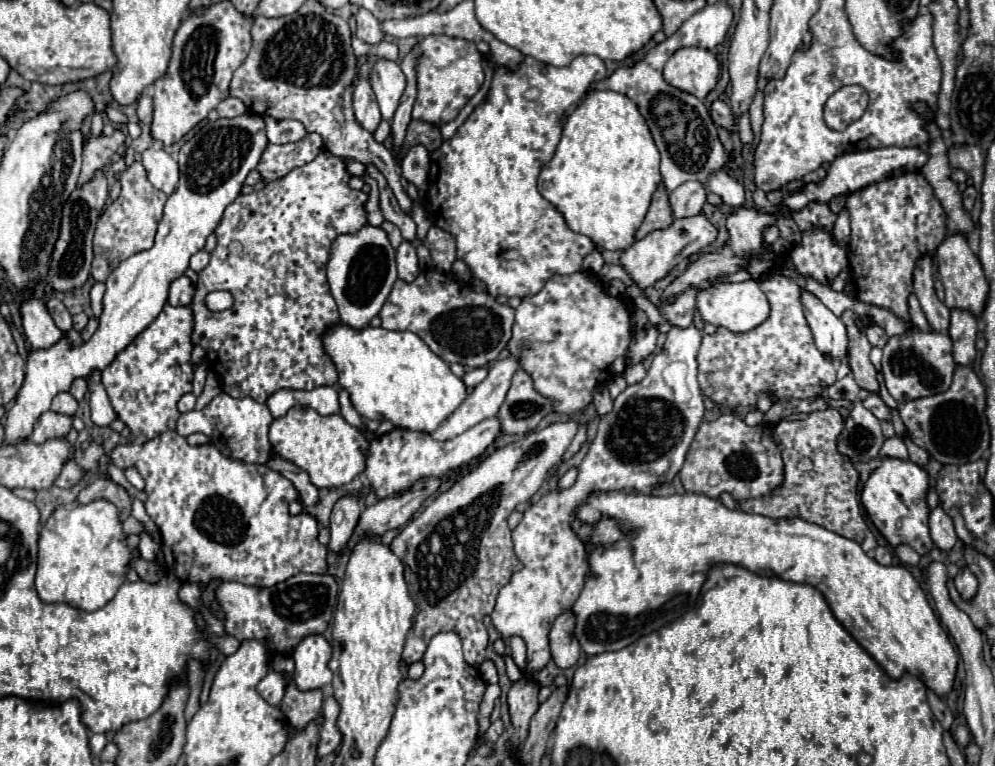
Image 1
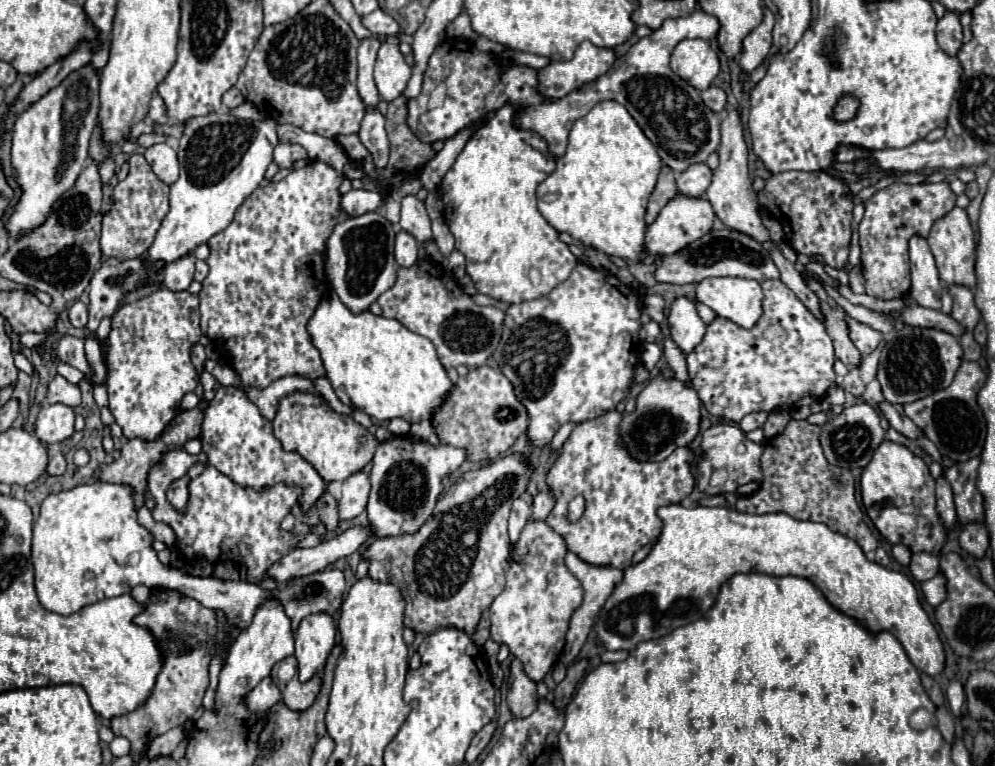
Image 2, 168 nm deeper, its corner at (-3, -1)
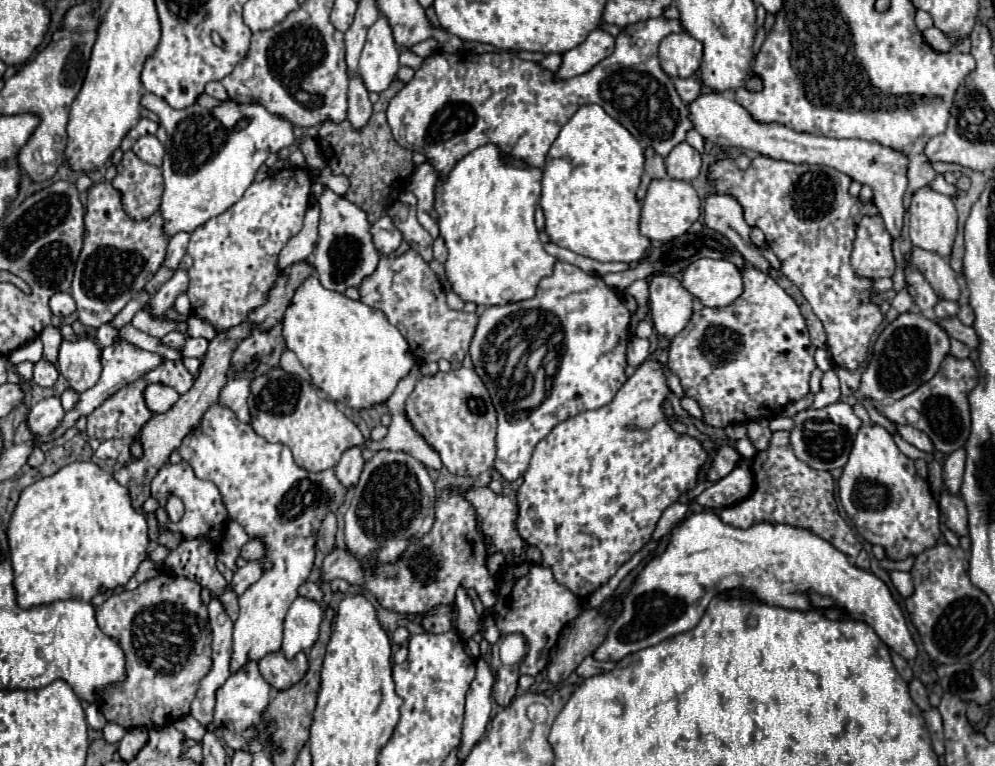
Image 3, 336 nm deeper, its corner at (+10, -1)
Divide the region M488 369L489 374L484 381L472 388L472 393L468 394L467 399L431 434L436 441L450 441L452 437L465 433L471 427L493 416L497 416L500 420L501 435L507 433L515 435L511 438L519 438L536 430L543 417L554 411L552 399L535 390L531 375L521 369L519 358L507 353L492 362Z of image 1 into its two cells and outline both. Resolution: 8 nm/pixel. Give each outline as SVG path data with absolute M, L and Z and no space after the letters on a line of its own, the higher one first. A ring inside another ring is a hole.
M507 353L503 357L500 357L500 359L492 362L488 366L488 369L489 374L485 377L484 381L481 381L479 385L472 388L472 393L468 394L467 399L431 434L431 437L434 437L436 441L450 441L452 437L465 433L471 427L475 427L475 425L481 423L481 421L496 416L496 413L501 410L507 392L511 388L512 377L521 369L519 358Z
M519 369L515 376L512 377L511 388L509 388L506 399L501 407L501 410L496 413L500 420L501 435L515 435L511 438L519 438L536 430L537 425L546 415L554 411L552 399L541 395L535 390L531 375L524 369Z

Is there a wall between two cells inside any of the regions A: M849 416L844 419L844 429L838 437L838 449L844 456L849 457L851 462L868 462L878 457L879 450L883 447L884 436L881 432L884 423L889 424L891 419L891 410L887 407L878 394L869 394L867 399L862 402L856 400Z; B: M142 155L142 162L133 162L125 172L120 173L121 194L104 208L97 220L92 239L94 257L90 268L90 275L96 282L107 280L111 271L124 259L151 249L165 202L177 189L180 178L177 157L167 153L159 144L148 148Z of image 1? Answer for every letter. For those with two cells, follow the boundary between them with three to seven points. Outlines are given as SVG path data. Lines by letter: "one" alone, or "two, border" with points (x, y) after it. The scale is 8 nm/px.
A: two, border (862, 402), (872, 413), (883, 423)
B: two, border (142, 162), (141, 164), (148, 180), (156, 188), (168, 195)

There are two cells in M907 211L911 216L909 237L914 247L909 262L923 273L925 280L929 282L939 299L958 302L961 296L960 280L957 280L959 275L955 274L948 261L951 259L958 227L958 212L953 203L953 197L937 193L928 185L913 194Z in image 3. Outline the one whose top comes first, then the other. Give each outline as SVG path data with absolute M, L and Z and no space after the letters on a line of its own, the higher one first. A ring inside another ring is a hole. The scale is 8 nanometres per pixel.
M930 186L920 188L910 203L907 210L910 213L909 237L913 247L927 252L938 254L945 261L951 259L951 254L957 234L958 212L953 203L953 197L935 192Z
M912 248L909 262L923 273L925 280L929 282L939 299L958 302L961 296L960 280L957 280L959 275L955 274L949 261L945 261L934 252Z

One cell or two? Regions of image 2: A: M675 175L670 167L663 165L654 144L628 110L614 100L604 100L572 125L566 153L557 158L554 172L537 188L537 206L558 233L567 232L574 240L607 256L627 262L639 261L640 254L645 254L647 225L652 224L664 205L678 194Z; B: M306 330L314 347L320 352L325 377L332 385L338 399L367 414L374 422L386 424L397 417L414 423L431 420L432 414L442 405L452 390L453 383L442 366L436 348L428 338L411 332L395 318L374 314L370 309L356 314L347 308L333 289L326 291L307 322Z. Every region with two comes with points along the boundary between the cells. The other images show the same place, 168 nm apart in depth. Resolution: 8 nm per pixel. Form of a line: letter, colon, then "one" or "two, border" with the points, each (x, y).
A: two, border (663, 165), (656, 178), (653, 190), (647, 199), (644, 214), (646, 225)
B: one

